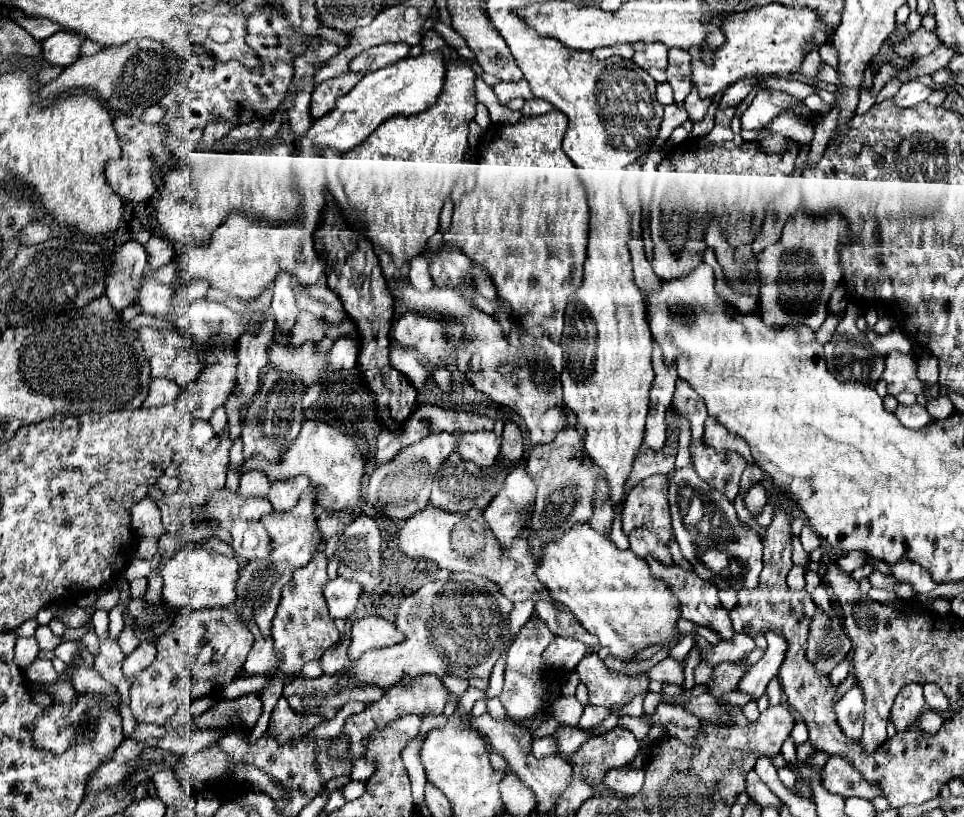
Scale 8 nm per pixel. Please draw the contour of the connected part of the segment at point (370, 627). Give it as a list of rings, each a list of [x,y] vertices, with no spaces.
[[[368,616],[352,624],[348,658],[356,660],[366,650],[394,646],[398,642],[402,642],[402,632],[398,632],[392,622],[378,616]]]

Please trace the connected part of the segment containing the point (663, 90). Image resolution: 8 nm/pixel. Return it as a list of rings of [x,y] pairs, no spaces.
[[[668,82],[658,84],[658,88],[656,88],[656,96],[658,96],[658,100],[660,100],[664,106],[666,106],[666,104],[674,104],[672,88],[670,88],[670,84],[668,84]]]

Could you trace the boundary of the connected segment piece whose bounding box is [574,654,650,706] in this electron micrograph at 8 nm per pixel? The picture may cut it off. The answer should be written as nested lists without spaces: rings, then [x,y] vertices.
[[[598,654],[582,658],[574,670],[578,672],[580,680],[586,684],[590,704],[594,706],[624,706],[634,696],[646,694],[650,684],[644,672],[636,678],[628,676],[626,672],[610,670],[598,658]]]

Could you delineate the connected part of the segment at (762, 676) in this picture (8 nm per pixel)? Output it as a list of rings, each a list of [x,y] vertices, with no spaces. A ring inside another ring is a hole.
[[[766,632],[766,640],[768,648],[764,656],[754,666],[750,666],[750,670],[746,670],[738,682],[738,692],[748,694],[754,700],[758,700],[764,694],[766,684],[778,674],[778,668],[784,660],[784,652],[788,648],[786,640],[774,632]]]

